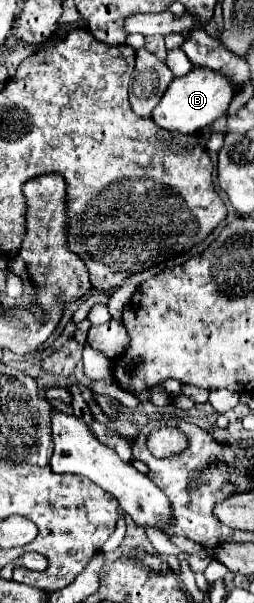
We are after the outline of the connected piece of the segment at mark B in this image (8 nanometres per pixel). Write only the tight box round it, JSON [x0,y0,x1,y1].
[153,68,235,134]

